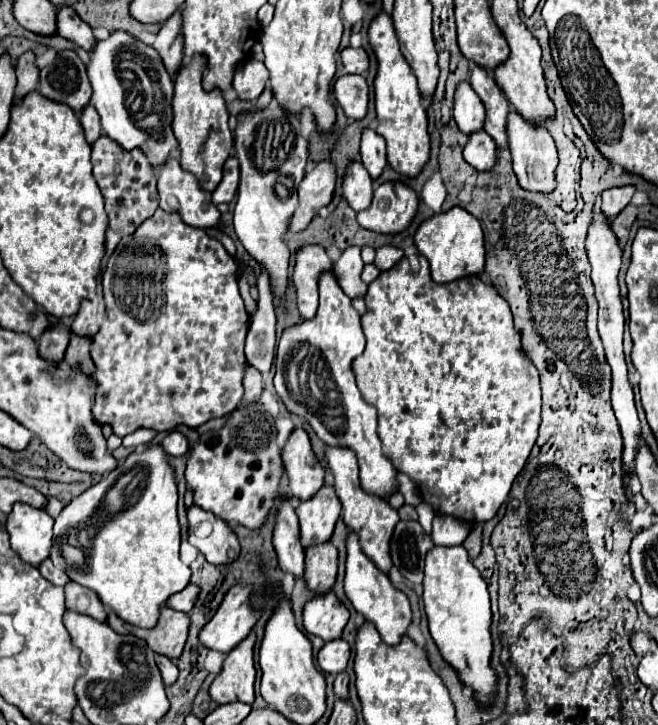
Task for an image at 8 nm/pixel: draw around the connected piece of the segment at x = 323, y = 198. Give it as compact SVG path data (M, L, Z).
M318 162L312 172L300 182L300 204L290 218L288 236L304 230L310 220L316 216L320 206L326 206L332 200L336 186L336 170L330 162Z

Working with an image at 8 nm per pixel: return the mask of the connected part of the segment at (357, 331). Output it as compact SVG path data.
M332 270L320 274L320 304L316 316L286 328L276 348L274 388L288 412L304 418L318 438L330 446L350 446L360 464L362 488L380 498L388 498L396 488L396 470L382 454L376 432L376 408L362 400L354 382L352 360L362 354L366 338L360 326L360 314L338 284Z

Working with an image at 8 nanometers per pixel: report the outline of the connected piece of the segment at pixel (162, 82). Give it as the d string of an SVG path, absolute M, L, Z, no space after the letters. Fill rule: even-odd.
M114 30L106 40L96 40L90 50L88 78L92 84L90 104L98 110L102 130L122 148L140 148L152 166L160 166L178 146L172 134L172 92L170 74L158 58L158 50L150 48L130 32Z

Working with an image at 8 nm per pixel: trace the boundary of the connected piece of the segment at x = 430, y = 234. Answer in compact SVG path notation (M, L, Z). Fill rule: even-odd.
M460 206L426 218L414 234L414 244L418 252L428 258L434 282L452 282L462 276L480 274L484 268L484 238L480 222Z

